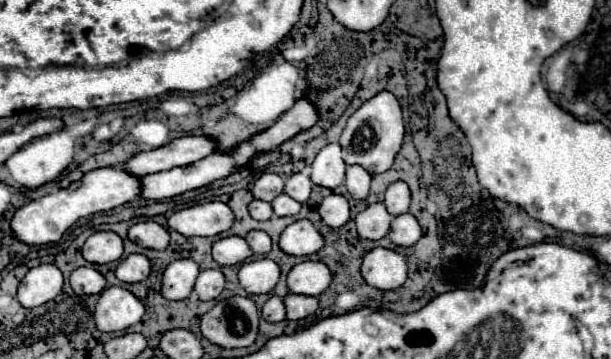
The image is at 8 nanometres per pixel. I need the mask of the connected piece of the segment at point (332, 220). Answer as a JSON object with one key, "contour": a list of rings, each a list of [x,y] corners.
{"contour":[[[329,195],[319,203],[319,215],[325,225],[337,229],[349,221],[349,203],[341,195]]]}

